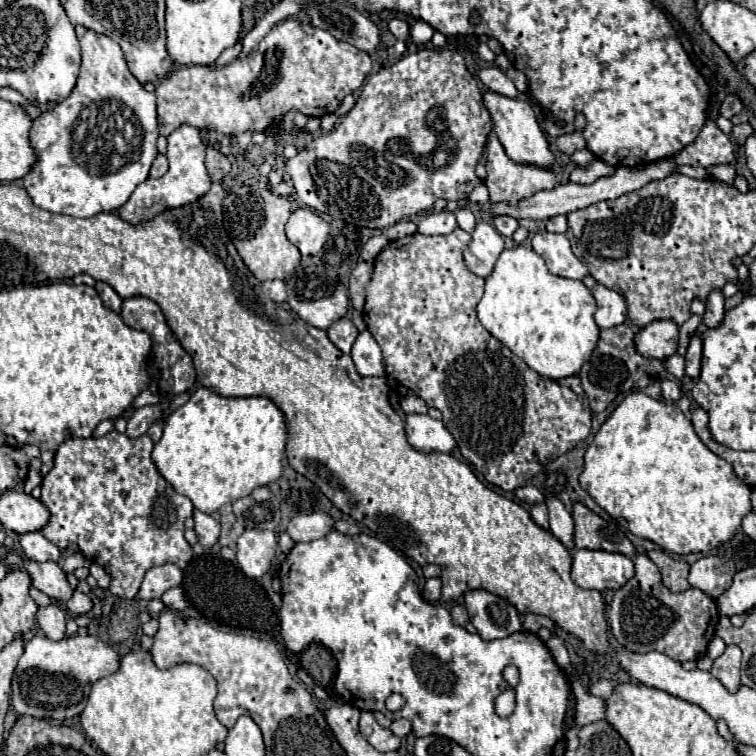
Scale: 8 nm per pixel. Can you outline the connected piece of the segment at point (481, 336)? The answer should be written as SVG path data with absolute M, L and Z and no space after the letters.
M463 229L439 237L413 233L385 247L375 259L363 317L369 333L383 351L391 391L399 397L415 393L427 407L439 409L443 425L455 437L461 455L489 483L503 491L515 491L527 485L549 461L567 453L589 435L591 409L577 375L561 381L541 379L481 325L475 307L483 297L485 279L471 273L463 261L463 249L469 245L469 237Z

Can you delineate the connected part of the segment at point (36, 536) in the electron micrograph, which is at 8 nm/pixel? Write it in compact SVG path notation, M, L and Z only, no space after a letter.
M41 531L23 533L21 539L19 539L19 543L21 543L21 549L23 549L25 557L31 559L31 561L39 561L39 563L43 563L43 561L55 561L57 563L57 561L63 559L61 557L63 551L57 545L53 545L51 541L47 541L41 535Z

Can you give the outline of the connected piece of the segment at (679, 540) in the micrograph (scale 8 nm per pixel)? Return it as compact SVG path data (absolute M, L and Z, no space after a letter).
M645 393L627 395L601 425L585 453L585 469L579 483L613 519L621 518L621 528L625 532L649 539L663 551L675 555L707 553L731 541L741 527L741 519L753 511L749 499L751 489L733 473L731 463L703 445L691 421L675 403L657 401Z

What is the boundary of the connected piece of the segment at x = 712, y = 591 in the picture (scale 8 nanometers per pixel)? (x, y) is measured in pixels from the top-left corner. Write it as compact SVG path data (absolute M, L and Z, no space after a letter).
M703 557L691 565L689 583L717 599L729 589L733 575L735 563L729 557Z

